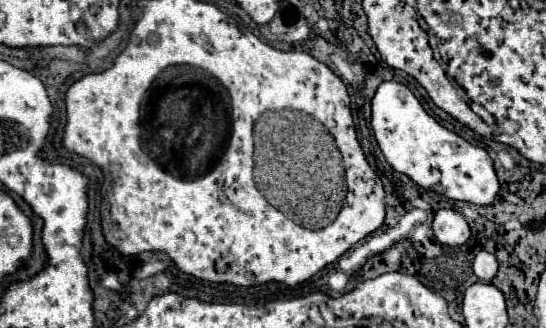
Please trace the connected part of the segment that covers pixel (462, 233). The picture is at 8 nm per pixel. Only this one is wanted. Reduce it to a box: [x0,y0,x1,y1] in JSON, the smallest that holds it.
[433,210,471,246]

